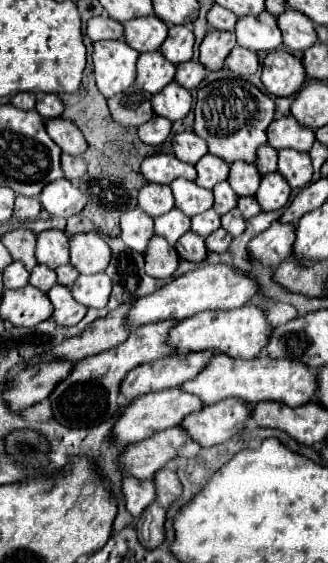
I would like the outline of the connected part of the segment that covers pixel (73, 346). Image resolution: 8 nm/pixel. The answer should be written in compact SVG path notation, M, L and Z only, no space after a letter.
M122 303L114 311L110 311L104 319L94 321L82 335L70 337L64 343L60 343L48 357L64 357L64 359L84 359L90 355L98 355L102 351L108 351L130 335L130 325L126 319L126 313L132 309L132 303Z

